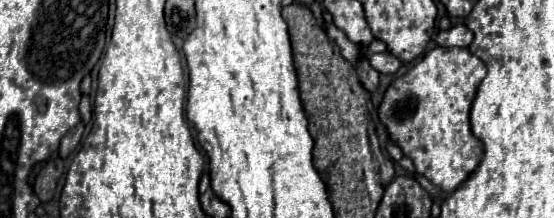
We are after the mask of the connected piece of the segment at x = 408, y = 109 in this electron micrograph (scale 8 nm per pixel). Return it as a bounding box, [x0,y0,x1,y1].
[380,46,484,194]

